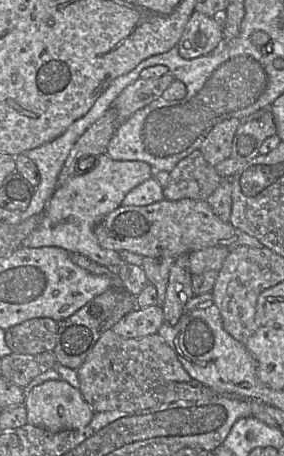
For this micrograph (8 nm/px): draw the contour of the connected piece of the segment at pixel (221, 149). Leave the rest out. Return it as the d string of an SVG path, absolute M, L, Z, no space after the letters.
M260 110L247 117L231 118L215 125L200 146L205 160L215 167L231 156L232 143L238 127L252 119L260 117L265 110Z

